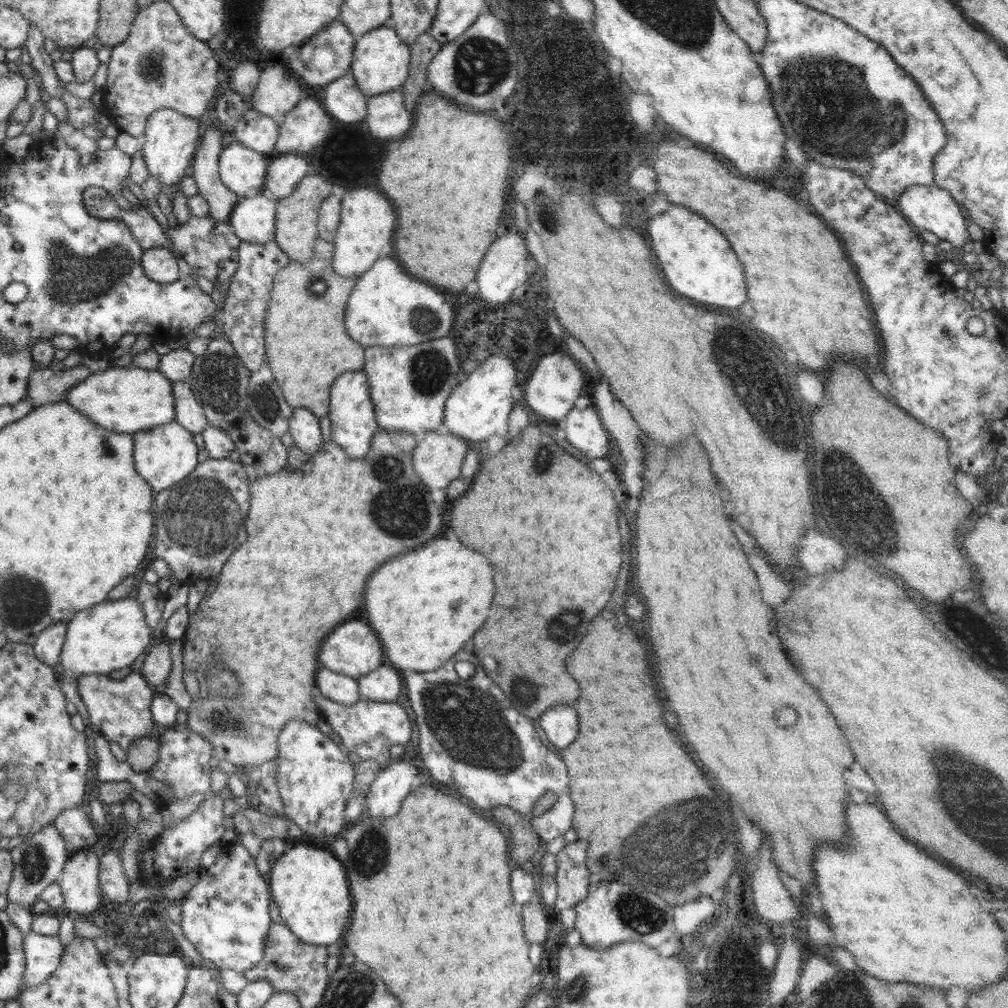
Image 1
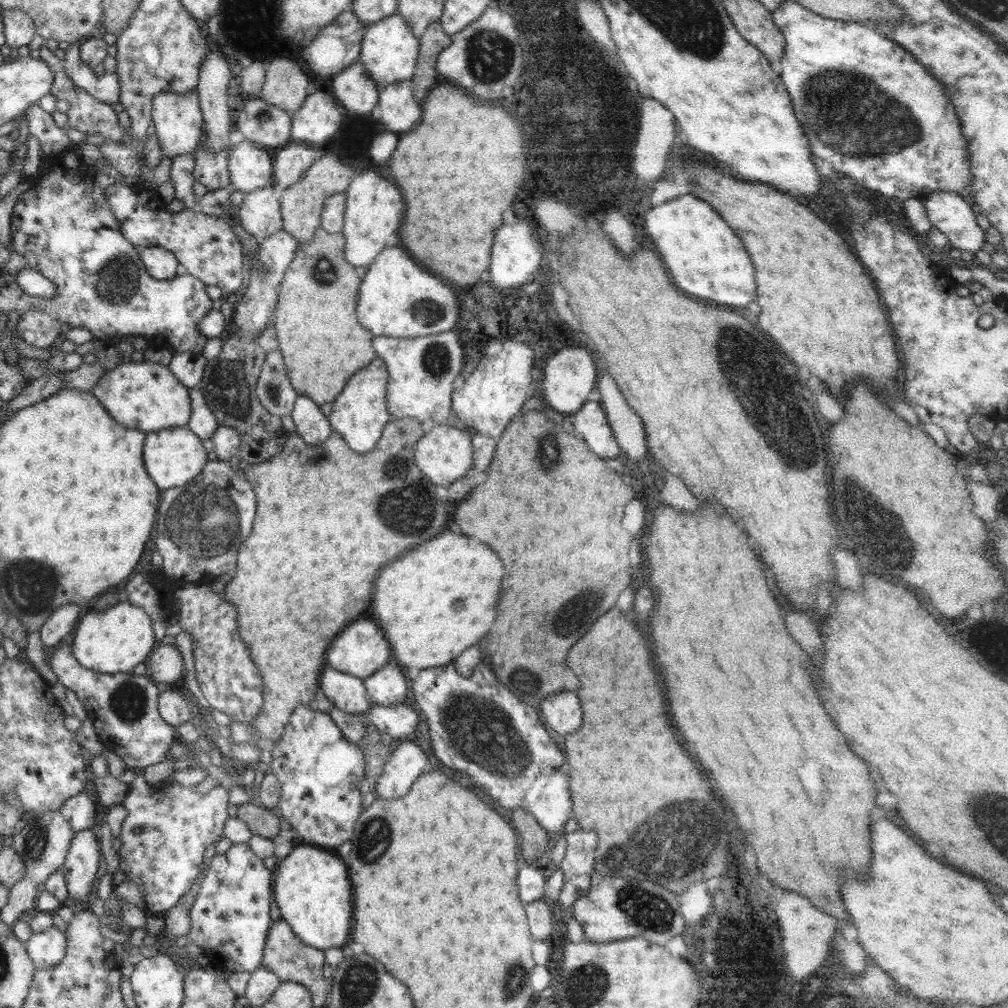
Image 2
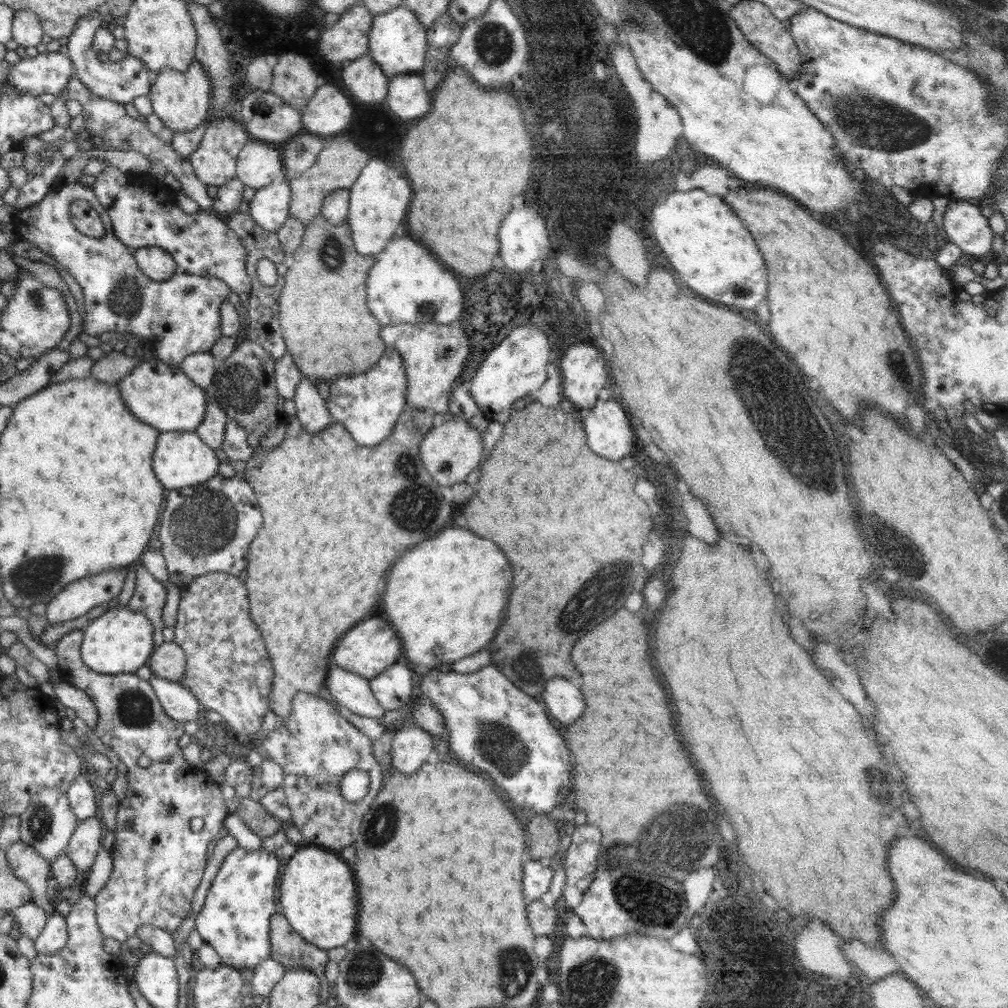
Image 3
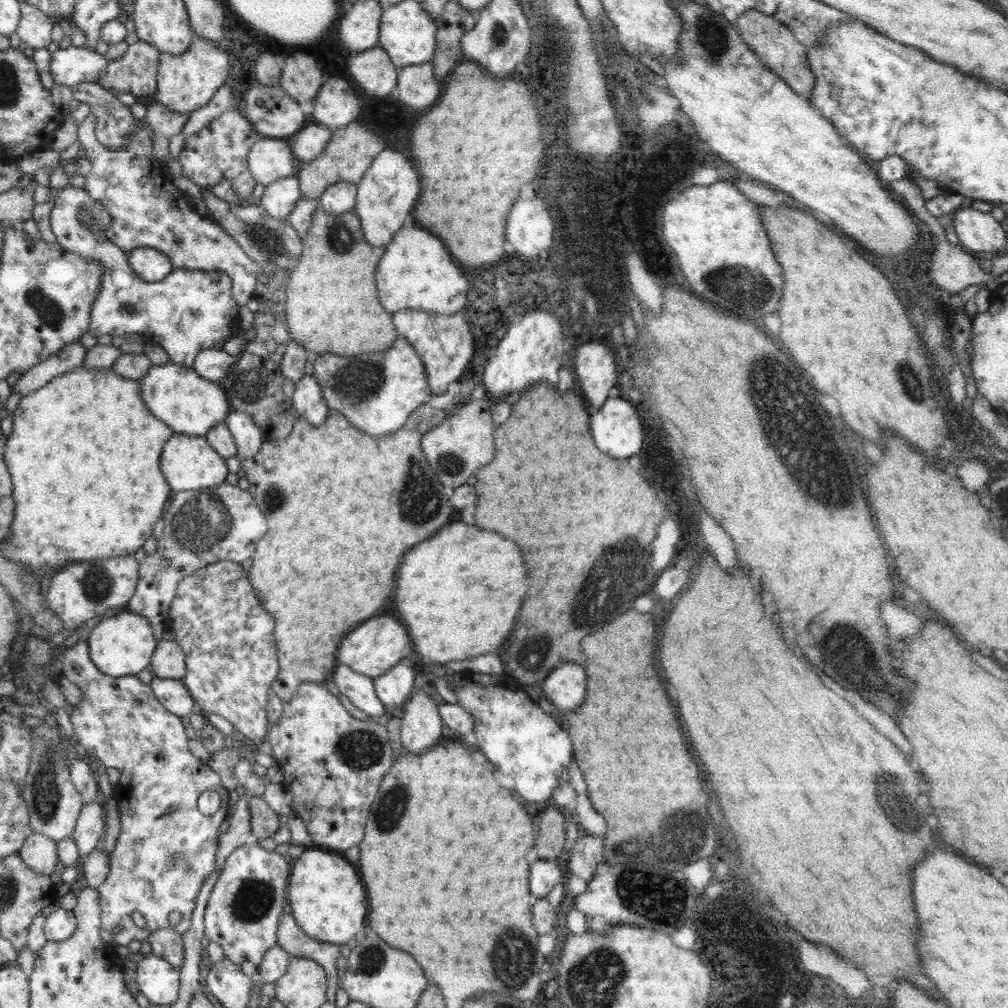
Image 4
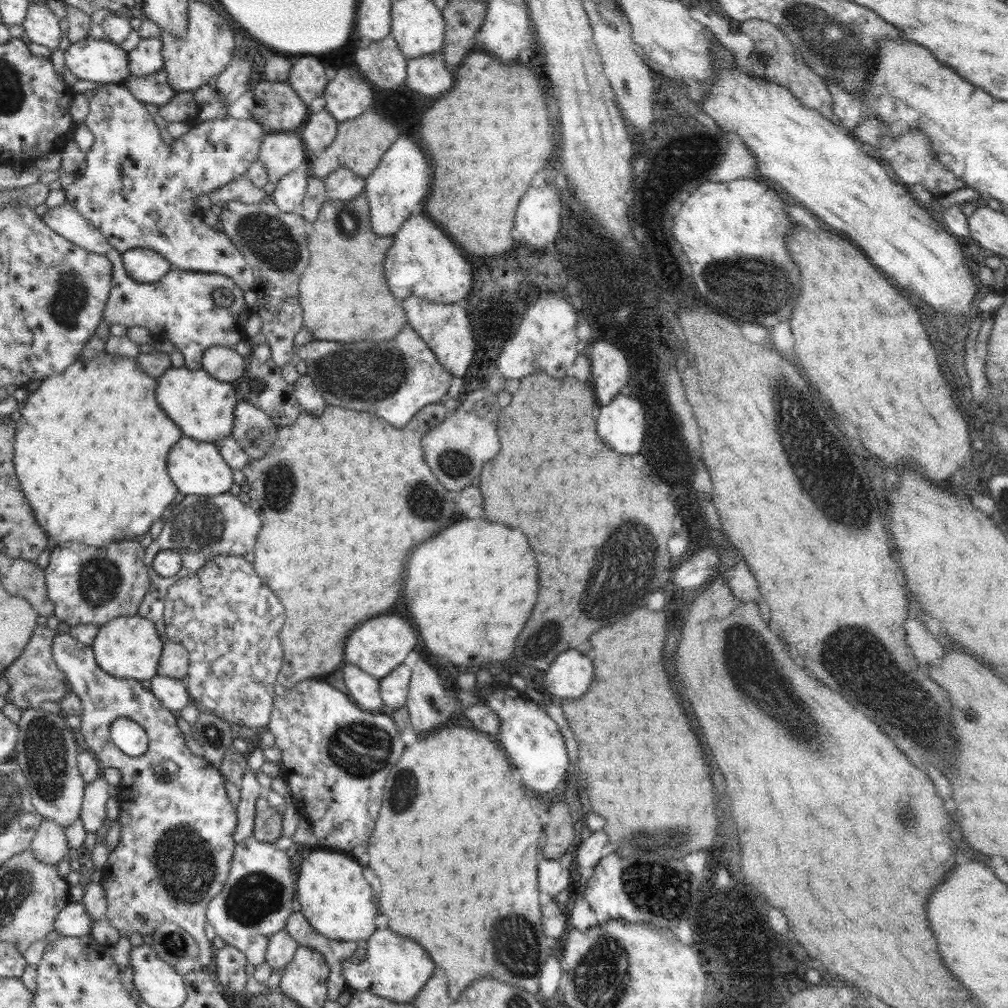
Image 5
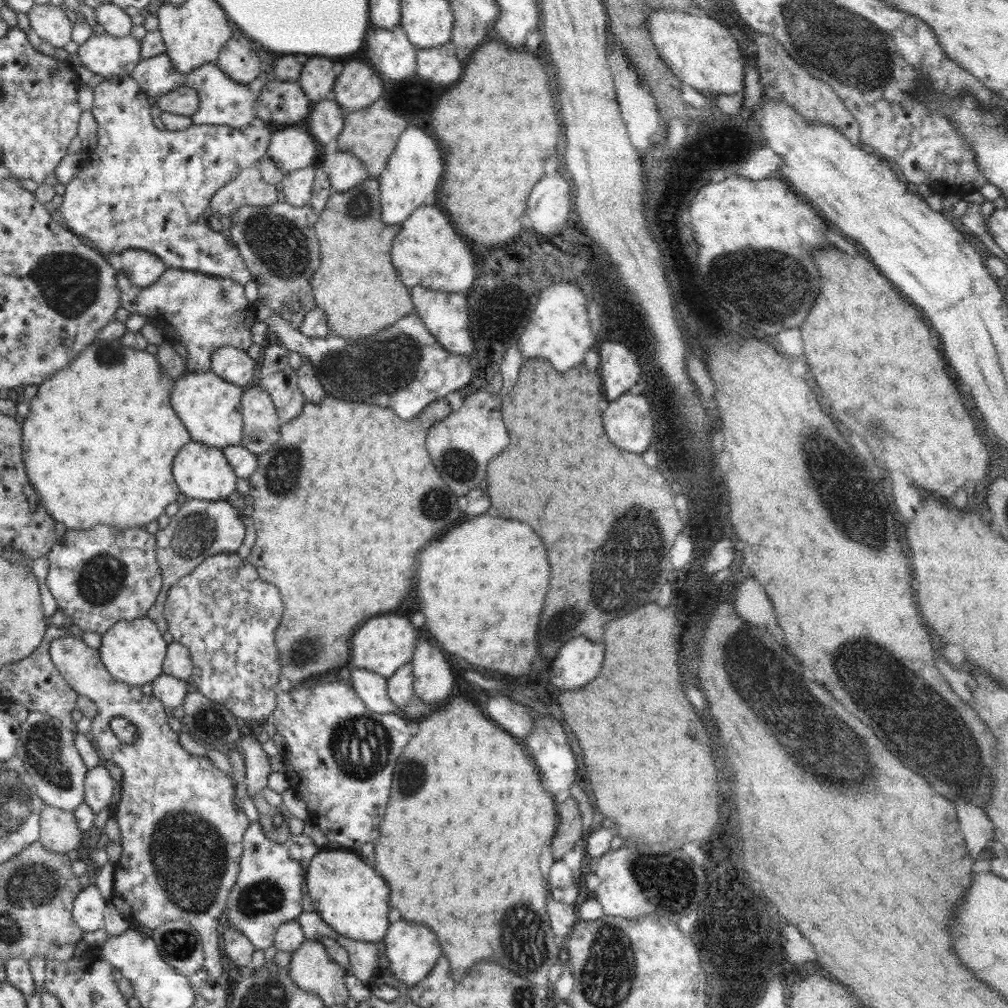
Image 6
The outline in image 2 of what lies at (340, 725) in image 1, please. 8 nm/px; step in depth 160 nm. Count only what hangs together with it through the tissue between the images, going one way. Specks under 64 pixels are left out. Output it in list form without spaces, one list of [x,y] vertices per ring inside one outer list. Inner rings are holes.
[[[402,703],[389,707],[374,704],[364,714],[359,715],[363,716],[363,724],[366,724],[366,727],[370,726],[370,724],[374,724],[374,728],[378,730],[379,735],[388,734],[393,739],[399,740],[413,737],[418,728],[418,722],[420,722],[420,718],[413,707],[410,708],[408,704]]]

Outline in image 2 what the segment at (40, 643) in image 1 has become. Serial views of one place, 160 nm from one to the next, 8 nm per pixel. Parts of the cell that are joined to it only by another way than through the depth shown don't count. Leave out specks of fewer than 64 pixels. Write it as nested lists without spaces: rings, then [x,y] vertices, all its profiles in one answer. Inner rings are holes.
[[[63,604],[57,608],[45,621],[39,630],[41,640],[47,653],[56,648],[66,634],[72,632],[72,627],[83,614],[82,604]]]

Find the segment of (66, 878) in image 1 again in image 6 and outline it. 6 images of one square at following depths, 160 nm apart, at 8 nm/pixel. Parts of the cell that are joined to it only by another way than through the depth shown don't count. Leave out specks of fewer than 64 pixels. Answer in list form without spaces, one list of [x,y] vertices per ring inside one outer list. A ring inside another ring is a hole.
[[[104,764],[90,768],[85,776],[85,802],[94,814],[98,814],[103,808],[110,806],[110,800],[114,796],[115,780],[112,779]]]

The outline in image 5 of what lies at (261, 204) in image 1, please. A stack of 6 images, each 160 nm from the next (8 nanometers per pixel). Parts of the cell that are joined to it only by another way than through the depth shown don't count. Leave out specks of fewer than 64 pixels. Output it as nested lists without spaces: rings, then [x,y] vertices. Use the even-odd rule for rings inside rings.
[[[306,168],[283,176],[276,182],[271,200],[282,212],[300,213],[309,178],[310,173]]]

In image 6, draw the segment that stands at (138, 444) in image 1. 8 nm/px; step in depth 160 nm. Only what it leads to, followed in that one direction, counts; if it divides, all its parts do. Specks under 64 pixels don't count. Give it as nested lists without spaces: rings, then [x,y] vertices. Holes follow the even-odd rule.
[[[190,441],[180,448],[174,458],[172,473],[180,493],[190,499],[217,501],[227,499],[236,491],[237,477],[221,450],[196,441]]]

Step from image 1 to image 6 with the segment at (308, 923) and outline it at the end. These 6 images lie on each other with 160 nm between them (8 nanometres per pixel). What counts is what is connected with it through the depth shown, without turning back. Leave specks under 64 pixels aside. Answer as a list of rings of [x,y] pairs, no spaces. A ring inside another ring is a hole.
[[[320,850],[312,858],[305,877],[305,890],[313,902],[313,911],[336,933],[352,940],[383,941],[390,924],[390,888],[357,852]]]

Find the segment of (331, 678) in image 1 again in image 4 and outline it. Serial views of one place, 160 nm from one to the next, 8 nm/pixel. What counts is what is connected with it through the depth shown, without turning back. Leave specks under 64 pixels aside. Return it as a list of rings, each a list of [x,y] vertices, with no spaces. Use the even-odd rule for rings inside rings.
[[[339,663],[337,666],[332,679],[338,690],[369,717],[384,720],[384,716],[388,716],[388,710],[377,697],[373,678],[354,672],[345,664]]]

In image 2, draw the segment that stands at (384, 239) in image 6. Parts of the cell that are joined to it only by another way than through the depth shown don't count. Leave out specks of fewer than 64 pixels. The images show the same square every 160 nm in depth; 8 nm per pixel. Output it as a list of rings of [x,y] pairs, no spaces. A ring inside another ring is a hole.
[[[321,226],[316,229],[312,240],[300,243],[295,258],[288,265],[279,284],[275,319],[272,322],[276,329],[277,348],[283,356],[292,388],[299,395],[309,396],[318,406],[333,402],[342,392],[347,380],[376,358],[376,351],[372,346],[375,336],[359,323],[356,314],[358,291],[367,267],[352,266],[344,258],[344,253],[344,235],[341,232],[330,234]]]

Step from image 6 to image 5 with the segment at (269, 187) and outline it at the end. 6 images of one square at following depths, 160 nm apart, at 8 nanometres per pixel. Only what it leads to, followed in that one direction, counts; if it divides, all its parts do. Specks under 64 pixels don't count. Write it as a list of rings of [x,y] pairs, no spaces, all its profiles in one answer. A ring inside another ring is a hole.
[[[245,173],[236,180],[231,180],[223,187],[215,188],[214,191],[210,191],[207,195],[212,204],[222,206],[230,201],[238,201],[244,204],[259,203],[267,194],[264,189],[254,186]]]

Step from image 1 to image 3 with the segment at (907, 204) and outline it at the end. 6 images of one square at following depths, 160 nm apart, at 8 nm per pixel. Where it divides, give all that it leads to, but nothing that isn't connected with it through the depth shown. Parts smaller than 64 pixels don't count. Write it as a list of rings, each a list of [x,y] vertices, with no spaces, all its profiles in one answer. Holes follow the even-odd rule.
[[[949,199],[944,215],[944,229],[949,242],[977,258],[991,251],[995,237],[988,218],[980,210],[981,205],[973,205],[962,199]]]

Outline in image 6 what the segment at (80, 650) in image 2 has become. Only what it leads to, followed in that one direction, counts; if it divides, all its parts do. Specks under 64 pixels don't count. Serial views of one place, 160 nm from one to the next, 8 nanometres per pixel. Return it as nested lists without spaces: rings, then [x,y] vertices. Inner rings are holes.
[[[150,618],[123,620],[113,624],[102,636],[99,648],[102,664],[112,678],[141,687],[152,682],[163,673],[163,660],[166,656],[166,640]]]

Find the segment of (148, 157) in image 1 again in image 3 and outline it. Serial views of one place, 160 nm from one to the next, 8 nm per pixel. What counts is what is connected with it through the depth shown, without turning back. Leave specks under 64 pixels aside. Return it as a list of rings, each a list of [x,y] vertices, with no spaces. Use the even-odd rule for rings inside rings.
[[[197,58],[193,59],[186,72],[178,72],[174,68],[163,68],[152,78],[149,92],[154,114],[170,129],[176,132],[188,132],[204,123],[211,109],[211,78],[203,69]]]

